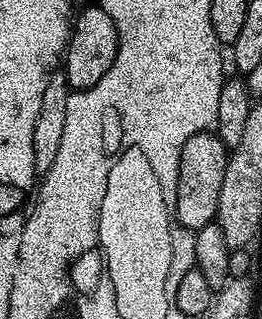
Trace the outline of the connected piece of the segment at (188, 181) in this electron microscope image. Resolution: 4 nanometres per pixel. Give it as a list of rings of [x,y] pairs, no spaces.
[[[217,132],[197,133],[187,139],[180,151],[180,167],[178,168],[178,184],[176,186],[178,194],[172,197],[172,209],[176,214],[177,224],[182,225],[185,229],[197,231],[205,225],[211,224],[217,218],[218,204],[220,203],[220,183],[224,183],[227,160],[228,147],[218,138]]]

